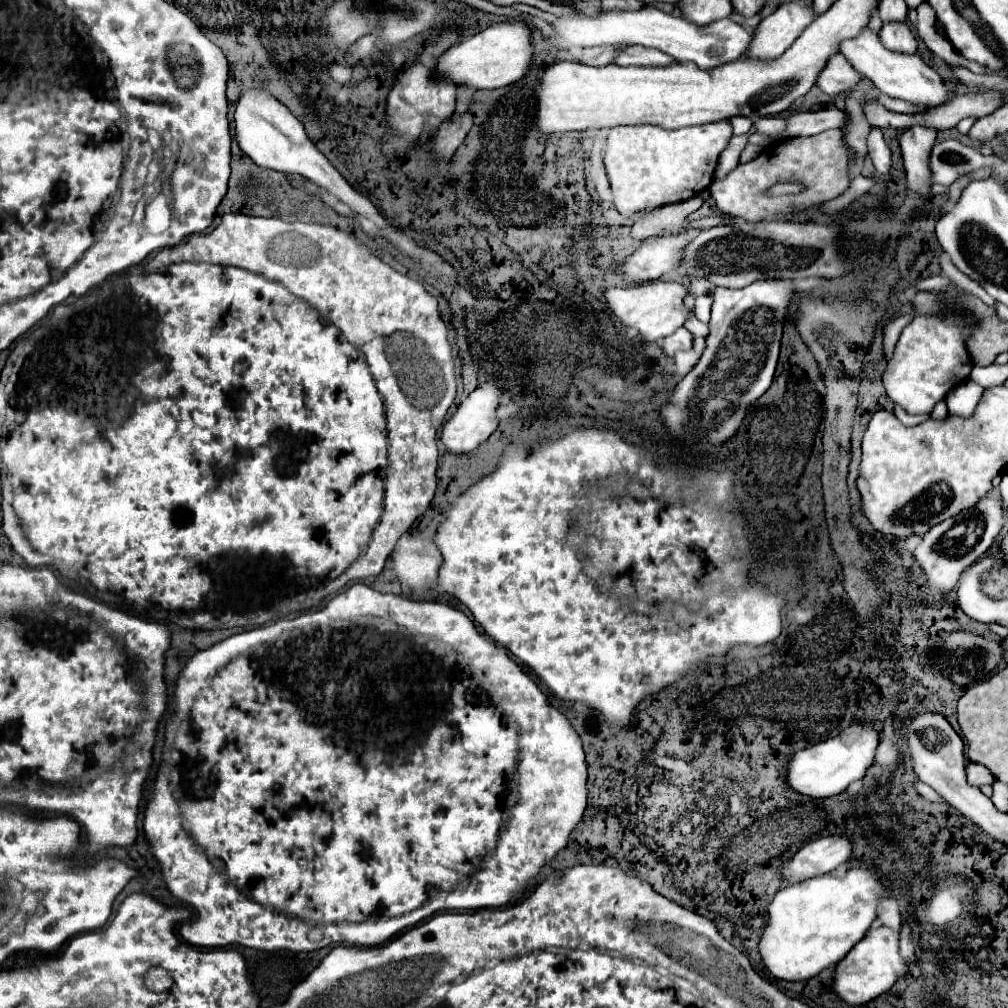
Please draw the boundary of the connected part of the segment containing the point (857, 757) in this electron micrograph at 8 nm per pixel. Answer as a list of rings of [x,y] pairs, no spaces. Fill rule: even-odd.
[[[854,724],[842,730],[838,736],[812,744],[794,752],[786,762],[786,786],[808,798],[830,798],[846,790],[854,780],[860,780],[872,766],[878,746],[878,730],[870,724]]]

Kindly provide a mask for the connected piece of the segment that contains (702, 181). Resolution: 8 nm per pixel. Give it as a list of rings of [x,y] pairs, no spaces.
[[[730,120],[678,130],[666,130],[654,124],[614,126],[612,136],[604,142],[602,162],[608,172],[618,212],[632,216],[644,208],[666,206],[700,194],[710,186],[718,156],[730,138]]]

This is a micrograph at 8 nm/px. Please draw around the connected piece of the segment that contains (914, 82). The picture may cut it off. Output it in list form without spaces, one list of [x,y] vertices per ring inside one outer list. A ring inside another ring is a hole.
[[[868,26],[856,38],[844,40],[838,46],[838,50],[846,56],[846,60],[862,76],[870,78],[874,82],[874,86],[890,98],[900,98],[900,100],[906,100],[906,102],[912,102],[918,106],[928,106],[928,108],[940,106],[948,98],[948,90],[946,90],[944,82],[932,66],[922,62],[922,58],[916,54],[902,54],[902,52],[892,52],[892,50],[884,48],[878,34],[874,30],[870,30]]]

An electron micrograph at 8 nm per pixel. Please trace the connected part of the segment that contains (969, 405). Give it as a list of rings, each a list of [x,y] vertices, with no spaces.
[[[966,380],[962,382],[960,386],[956,386],[948,398],[946,398],[946,404],[948,404],[948,412],[952,416],[962,416],[962,418],[970,418],[976,410],[976,404],[978,400],[982,398],[984,394],[984,388]]]

